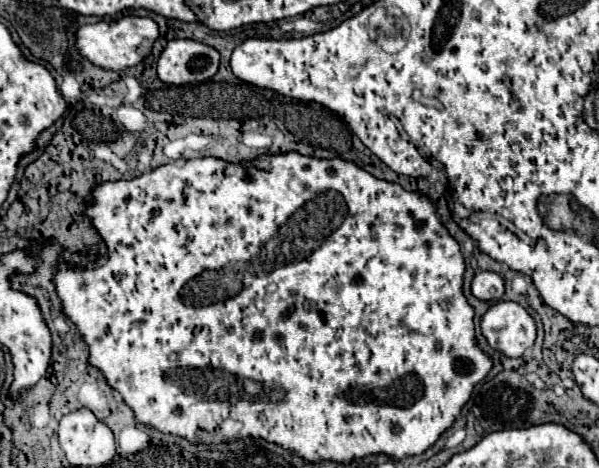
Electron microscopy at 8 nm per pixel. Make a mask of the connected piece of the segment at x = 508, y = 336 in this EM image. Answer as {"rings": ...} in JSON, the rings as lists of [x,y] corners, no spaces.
{"rings":[[[514,301],[494,303],[484,313],[480,329],[488,345],[506,357],[520,357],[536,339],[534,319]]]}

